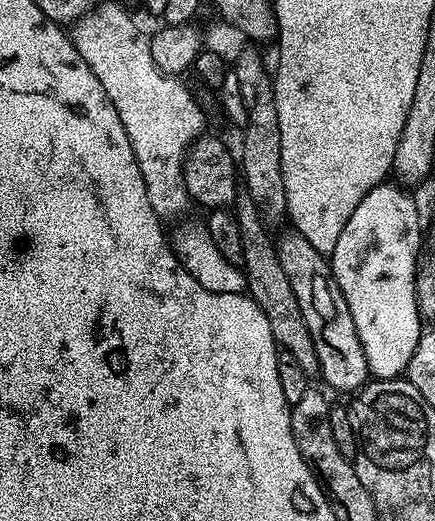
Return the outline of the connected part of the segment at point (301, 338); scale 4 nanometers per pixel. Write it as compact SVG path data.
M243 194L233 205L235 221L241 226L241 246L243 262L241 269L246 276L247 287L252 300L265 310L265 318L269 318L269 330L273 330L276 345L282 351L293 354L301 365L301 370L308 374L318 373L319 359L313 346L313 338L309 334L309 326L305 326L305 318L301 318L301 306L297 306L297 294L293 294L293 286L289 286L289 277L279 261L279 250L276 243L267 234L265 222L259 215L259 208L251 201L250 196Z

